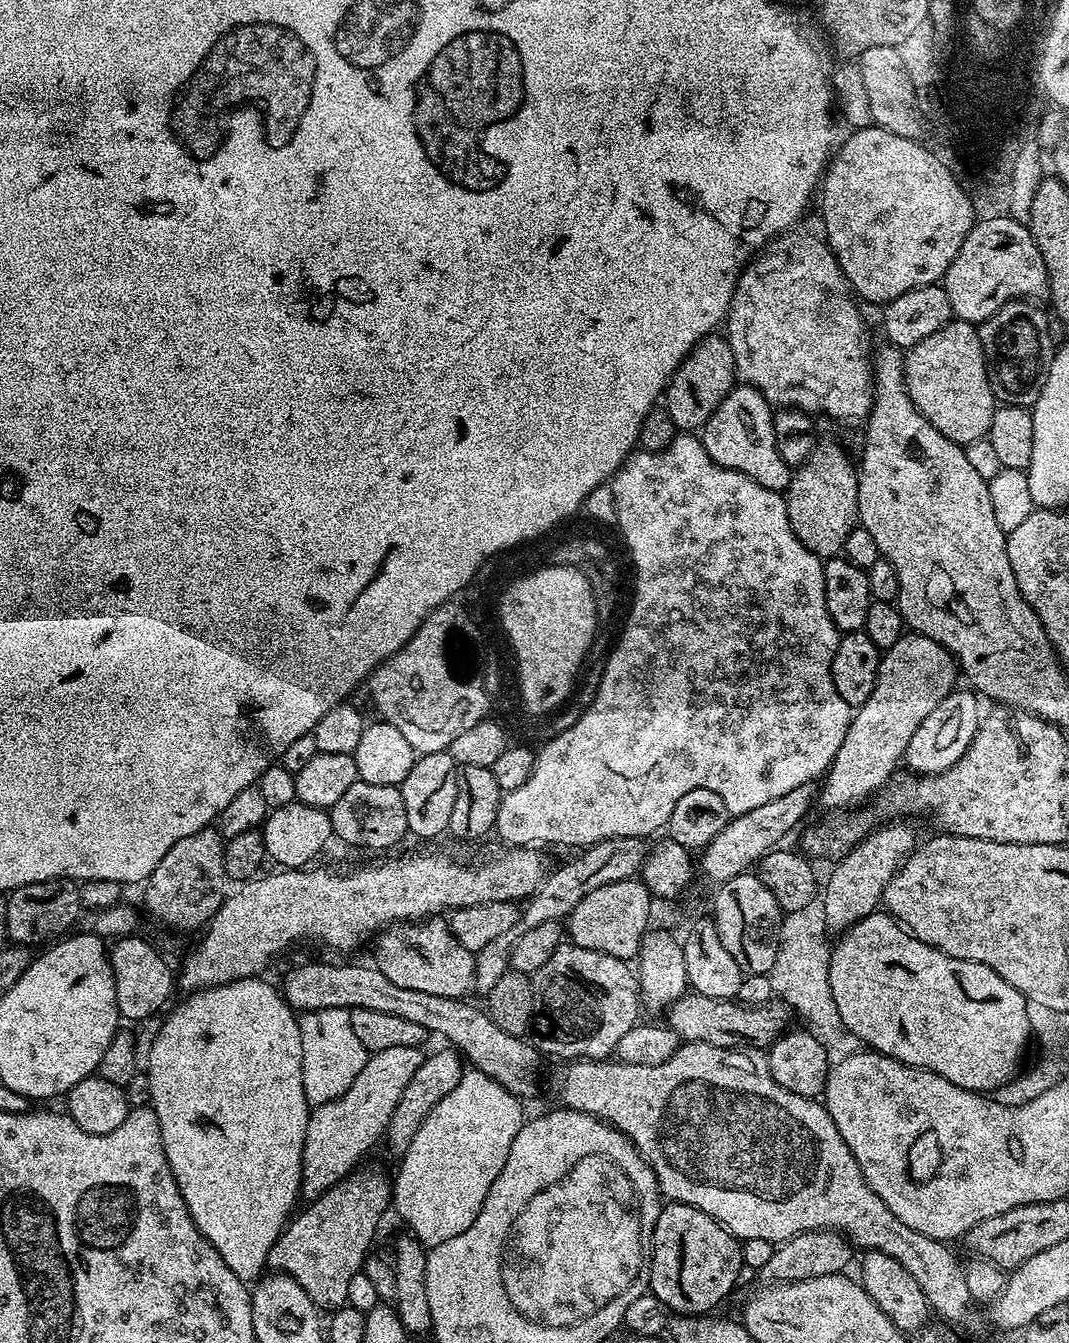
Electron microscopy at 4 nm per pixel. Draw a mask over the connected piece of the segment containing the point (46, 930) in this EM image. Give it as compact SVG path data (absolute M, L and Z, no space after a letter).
M47 880L30 882L21 888L15 888L7 897L6 930L7 939L16 946L37 946L55 941L69 931L72 923L82 916L80 907L80 889L75 880Z

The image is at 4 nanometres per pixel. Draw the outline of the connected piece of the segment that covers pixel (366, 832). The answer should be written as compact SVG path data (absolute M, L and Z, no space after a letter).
M356 779L354 786L334 802L330 809L335 839L356 848L392 848L403 836L409 835L406 826L406 805L397 785L374 786L374 782Z

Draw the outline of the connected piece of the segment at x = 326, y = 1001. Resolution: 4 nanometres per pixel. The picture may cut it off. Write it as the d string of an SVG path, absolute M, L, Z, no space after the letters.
M300 964L284 976L284 1001L297 1013L303 1014L327 1008L365 1008L382 1010L382 1014L398 1014L410 1022L418 1022L425 1033L437 1032L449 1040L451 1047L475 1071L489 1076L517 1098L525 1098L536 1084L536 1071L540 1068L541 1053L535 1043L519 1036L506 1034L492 1021L483 1007L464 1004L463 999L442 998L438 994L422 994L422 990L406 990L394 986L382 970L364 964Z

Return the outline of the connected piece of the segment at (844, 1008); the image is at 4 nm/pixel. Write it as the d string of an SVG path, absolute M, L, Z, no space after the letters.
M884 910L872 912L856 924L850 925L841 936L844 937L836 945L833 943L830 948L829 984L830 994L834 998L838 1014L841 1015L845 1033L857 1036L861 1045L867 1046L871 1051L880 1052L883 1056L889 1056L915 1068L930 1070L934 1074L954 1082L954 1086L962 1086L971 1092L995 1093L992 1092L995 1088L1002 1087L1015 1074L1016 1067L1021 1065L1024 1060L1020 1052L1020 1044L1024 1044L1024 1037L1027 1035L1024 1026L1027 1014L1020 1016L1020 996L1016 996L1014 986L1010 986L1010 982L1006 982L1006 978L994 974L994 970L990 970L990 966L980 968L980 964L969 964L960 960L944 960L944 956L940 956L936 952L928 952L931 947L929 944L912 935L896 917L888 915Z

